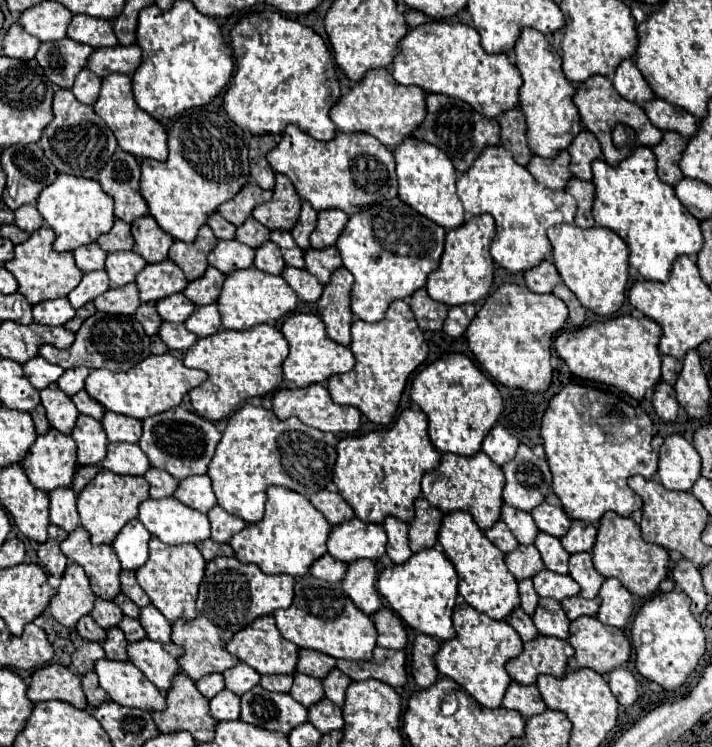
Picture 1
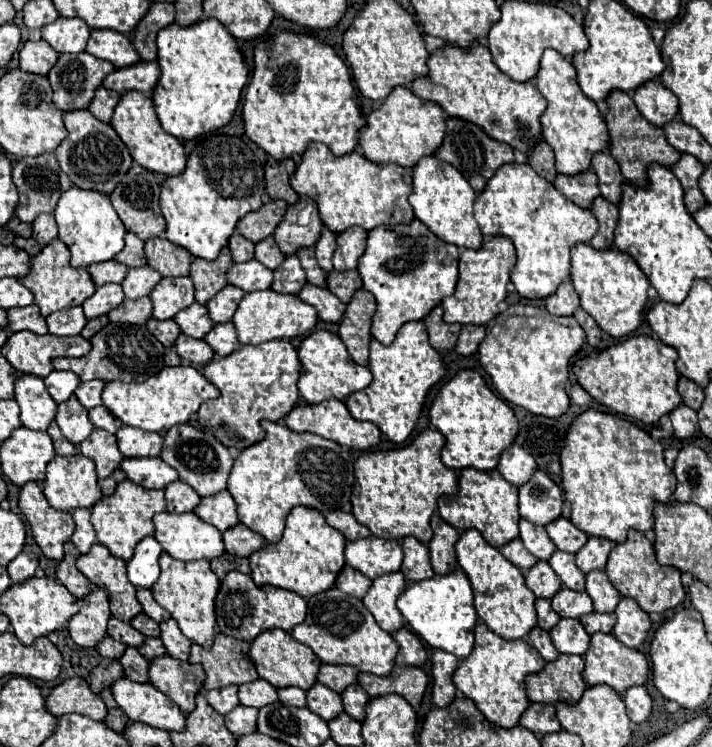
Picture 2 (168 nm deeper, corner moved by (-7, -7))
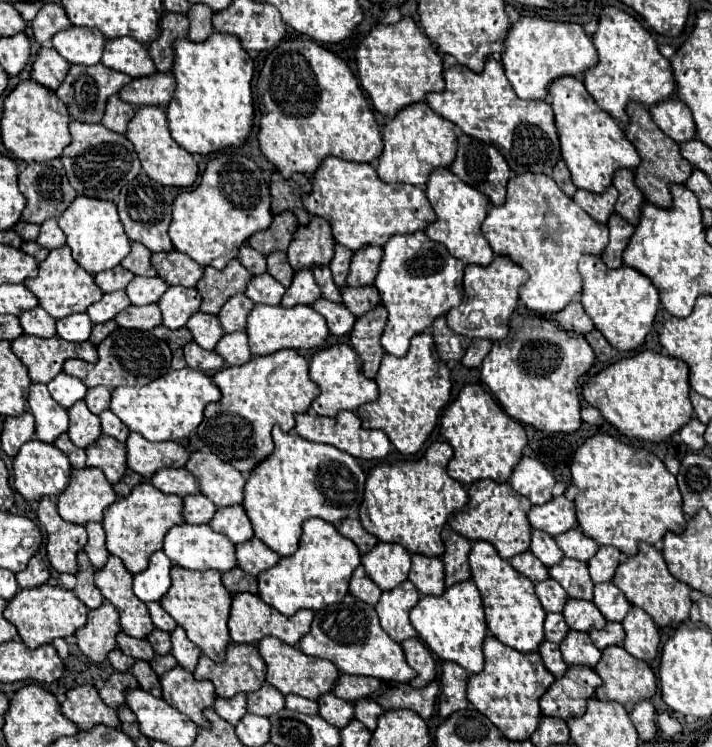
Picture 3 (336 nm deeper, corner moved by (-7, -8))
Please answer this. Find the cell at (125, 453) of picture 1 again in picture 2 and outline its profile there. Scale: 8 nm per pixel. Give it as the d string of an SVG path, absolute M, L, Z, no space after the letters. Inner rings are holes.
M125 458L121 462L127 478L143 488L167 488L179 480L179 474L161 458Z

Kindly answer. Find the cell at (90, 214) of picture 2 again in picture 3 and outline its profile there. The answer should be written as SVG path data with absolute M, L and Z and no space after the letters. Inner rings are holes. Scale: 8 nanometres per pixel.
M77 195L75 201L59 217L59 227L67 237L67 245L73 251L73 259L91 275L111 269L131 251L129 237L123 233L117 209L113 201L99 201L85 195Z

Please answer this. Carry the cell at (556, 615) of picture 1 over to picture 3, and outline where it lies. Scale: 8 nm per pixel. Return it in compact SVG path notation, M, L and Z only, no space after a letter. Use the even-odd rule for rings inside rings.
M571 629L561 641L561 653L567 665L587 665L593 667L599 661L601 651L593 645L587 633Z

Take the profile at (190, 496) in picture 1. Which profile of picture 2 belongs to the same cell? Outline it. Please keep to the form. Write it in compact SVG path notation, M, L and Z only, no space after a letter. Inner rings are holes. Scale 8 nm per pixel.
M219 492L215 496L203 498L201 504L195 508L195 514L205 520L207 524L213 524L219 532L225 532L239 524L239 514L237 514L237 504L229 496L229 492Z

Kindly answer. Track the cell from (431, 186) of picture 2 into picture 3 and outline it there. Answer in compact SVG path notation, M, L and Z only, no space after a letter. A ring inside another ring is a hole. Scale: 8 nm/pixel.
M447 167L431 171L427 179L427 199L435 211L435 221L431 221L425 229L427 237L445 245L447 251L455 257L459 257L463 263L473 263L473 265L489 265L493 261L493 251L485 237L481 235L481 223L487 215L487 197L479 193L477 189L471 189L465 185L455 173L451 173Z

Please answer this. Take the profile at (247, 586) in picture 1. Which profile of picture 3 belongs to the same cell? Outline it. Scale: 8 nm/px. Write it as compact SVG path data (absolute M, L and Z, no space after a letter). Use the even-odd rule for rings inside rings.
M235 593L233 603L231 603L231 615L229 615L229 633L231 641L235 643L257 643L265 635L273 635L289 645L297 645L299 639L309 631L313 621L313 611L309 609L299 609L299 613L291 617L283 617L283 613L271 609L267 603L259 601L257 595L253 593Z

